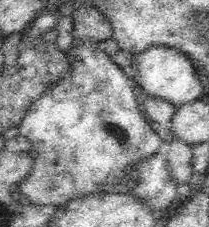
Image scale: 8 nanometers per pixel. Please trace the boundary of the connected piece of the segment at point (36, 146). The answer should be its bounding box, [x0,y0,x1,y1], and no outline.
[17,39,162,206]

